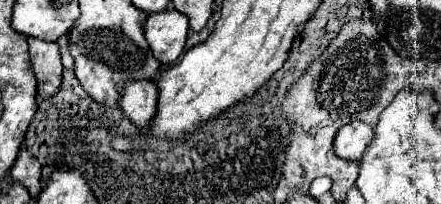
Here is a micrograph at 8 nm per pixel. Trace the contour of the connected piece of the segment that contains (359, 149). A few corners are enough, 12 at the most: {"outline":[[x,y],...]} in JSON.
{"outline":[[349,122],[335,140],[339,158],[359,162],[373,128],[365,122]]}

